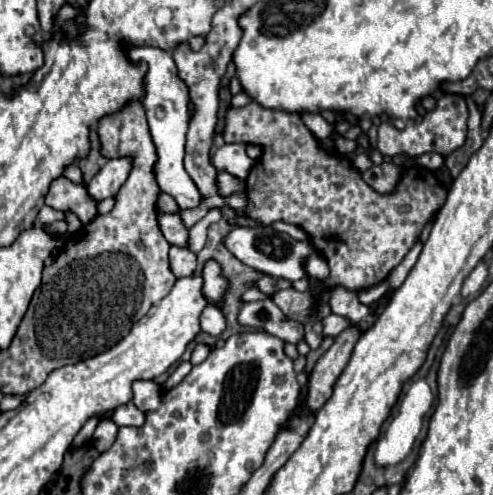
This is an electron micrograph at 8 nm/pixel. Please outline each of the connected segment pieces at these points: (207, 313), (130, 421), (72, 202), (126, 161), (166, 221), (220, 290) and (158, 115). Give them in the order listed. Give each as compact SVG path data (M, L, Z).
M208 304L202 314L200 314L200 328L212 336L220 336L222 330L226 328L226 322L224 322L224 316L222 312L214 306L214 304Z
M126 402L126 404L122 404L122 406L118 406L114 410L112 420L118 426L142 426L144 420L146 420L146 416L144 416L144 412L140 412L134 406L134 402Z
M56 178L50 184L46 204L60 212L74 212L82 224L90 222L96 216L96 202L86 194L84 186L70 182L68 178Z
M122 156L122 158L110 158L106 166L92 178L92 182L86 186L88 194L96 200L102 202L108 196L118 194L120 186L126 182L128 174L132 170L132 158Z
M160 214L160 216L158 216L158 222L160 222L160 230L162 230L164 238L166 238L170 244L186 248L188 230L184 228L184 224L182 224L182 220L180 220L178 214Z
M210 260L206 262L206 268L204 268L204 286L202 286L202 294L206 298L212 298L214 302L220 302L226 294L226 280L222 278L222 272L220 272L220 266L218 262Z
M132 46L126 50L128 58L132 62L146 62L148 72L144 78L146 84L146 98L142 100L146 116L148 116L148 126L150 134L156 146L156 164L154 164L154 176L158 182L158 188L166 194L170 194L178 206L184 208L194 208L200 204L200 192L192 178L184 170L184 144L186 144L186 132L188 132L188 122L190 122L190 110L188 110L188 86L182 82L178 76L176 64L172 60L172 54L154 46Z

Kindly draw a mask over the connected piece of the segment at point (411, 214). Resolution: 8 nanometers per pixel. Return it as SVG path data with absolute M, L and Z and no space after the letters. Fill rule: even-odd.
M252 102L244 108L232 108L228 112L224 140L256 144L262 148L260 170L250 170L246 178L246 218L256 220L258 224L272 224L282 220L302 228L308 234L314 250L330 266L330 276L322 280L322 286L326 290L342 286L350 292L360 292L388 278L388 274L402 262L406 252L414 246L424 224L432 220L432 214L436 210L442 208L448 194L436 178L436 174L420 164L402 168L398 186L388 194L380 194L362 180L362 174L354 168L352 160L346 154L322 148L320 140L304 126L298 114L266 110L264 106L258 106L258 102Z

